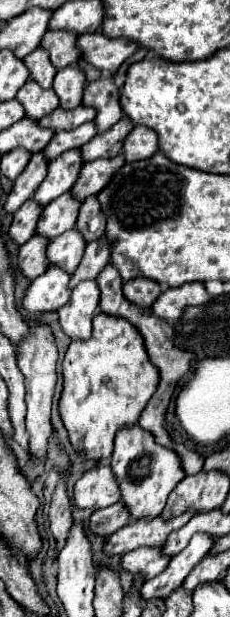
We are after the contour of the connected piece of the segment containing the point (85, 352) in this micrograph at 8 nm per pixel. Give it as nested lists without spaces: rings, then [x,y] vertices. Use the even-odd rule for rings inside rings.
[[[97,314],[91,338],[73,340],[63,360],[59,414],[69,432],[71,446],[93,460],[109,458],[117,430],[139,420],[143,406],[147,406],[157,386],[159,368],[149,360],[139,330],[125,318]]]

